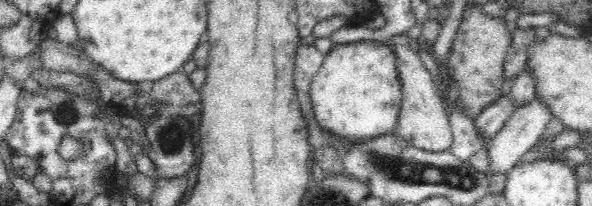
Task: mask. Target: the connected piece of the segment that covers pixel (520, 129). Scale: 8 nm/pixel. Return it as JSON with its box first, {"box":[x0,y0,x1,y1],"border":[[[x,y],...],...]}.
{"box":[486,96,552,174],"border":[[[534,96],[530,102],[516,107],[504,126],[491,138],[486,148],[490,160],[489,172],[507,174],[512,168],[515,168],[522,154],[526,154],[538,140],[541,140],[546,125],[552,120],[552,117],[549,106],[542,102],[539,96]]]}

